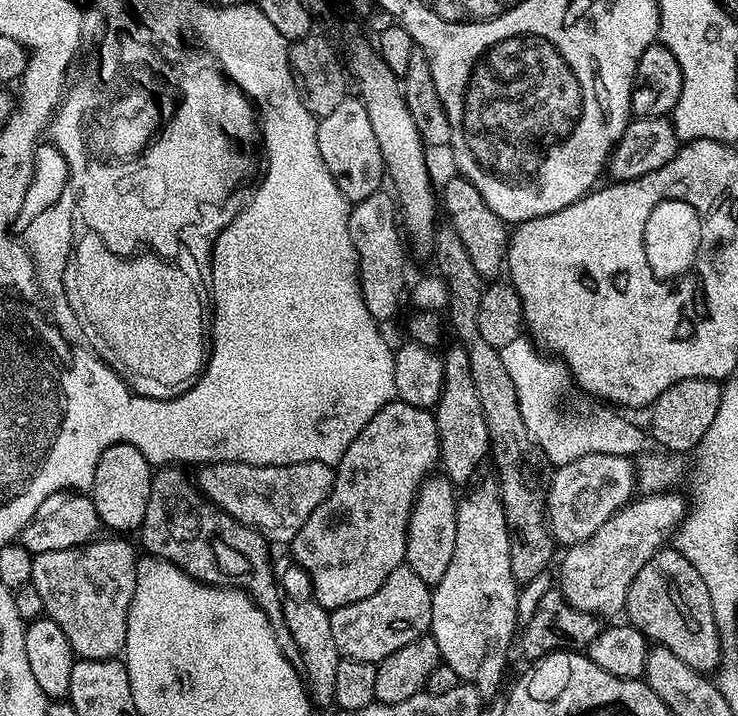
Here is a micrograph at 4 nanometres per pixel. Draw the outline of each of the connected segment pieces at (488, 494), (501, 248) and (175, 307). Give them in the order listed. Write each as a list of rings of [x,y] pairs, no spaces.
[[[495,479],[477,483],[468,497],[456,505],[456,541],[454,558],[446,566],[446,574],[432,588],[430,635],[438,643],[441,661],[450,666],[463,683],[474,684],[483,697],[493,697],[504,676],[510,648],[514,646],[519,620],[518,582],[510,570],[510,542],[506,514],[500,501]]]
[[[453,174],[442,188],[442,206],[448,210],[450,226],[462,238],[462,246],[466,246],[466,254],[470,254],[470,263],[478,270],[481,278],[496,278],[505,271],[508,259],[509,225],[490,206],[486,206],[486,198],[478,192],[478,186],[464,176]]]
[[[83,241],[76,256],[76,272],[74,275],[74,304],[79,312],[80,324],[94,341],[94,351],[104,363],[108,364],[127,382],[129,388],[140,396],[149,396],[155,400],[172,400],[180,396],[191,385],[197,368],[200,368],[205,357],[206,329],[200,324],[200,304],[196,300],[196,292],[192,292],[192,284],[180,272],[172,272],[172,268],[160,264],[160,260],[117,260],[116,256],[108,256],[100,243]]]

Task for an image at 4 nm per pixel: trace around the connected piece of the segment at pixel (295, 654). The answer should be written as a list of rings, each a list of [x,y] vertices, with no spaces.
[[[164,466],[153,475],[146,518],[138,529],[138,537],[140,536],[141,542],[144,543],[143,551],[153,556],[161,556],[171,564],[177,564],[186,574],[204,581],[205,584],[235,586],[247,592],[266,614],[274,630],[274,638],[278,638],[278,646],[282,646],[282,654],[286,654],[291,664],[299,666],[302,654],[298,650],[298,642],[294,642],[294,638],[290,635],[290,626],[286,626],[284,613],[286,600],[285,597],[280,597],[280,584],[276,581],[276,572],[272,569],[272,556],[268,553],[269,541],[265,540],[260,532],[255,532],[250,526],[230,518],[230,514],[226,514],[221,508],[214,507],[184,472],[187,471],[180,466]]]

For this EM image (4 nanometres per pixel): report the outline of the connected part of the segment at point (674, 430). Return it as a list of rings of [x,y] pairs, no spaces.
[[[686,378],[682,382],[674,382],[670,390],[662,390],[662,394],[650,406],[652,412],[652,428],[650,436],[661,444],[663,451],[688,452],[700,447],[706,430],[710,430],[710,422],[718,415],[718,406],[722,402],[722,384],[719,380],[706,378]]]

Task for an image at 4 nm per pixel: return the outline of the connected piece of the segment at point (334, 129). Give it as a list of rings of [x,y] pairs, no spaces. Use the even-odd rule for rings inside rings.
[[[352,94],[345,96],[344,101],[331,114],[319,117],[316,133],[318,134],[318,151],[322,153],[322,162],[326,162],[326,170],[330,170],[334,182],[338,182],[338,190],[342,190],[342,194],[349,202],[370,198],[370,194],[381,191],[383,184],[380,183],[385,183],[386,180],[382,150],[378,150],[378,137],[374,134],[374,126],[370,126],[366,106],[360,99]]]

